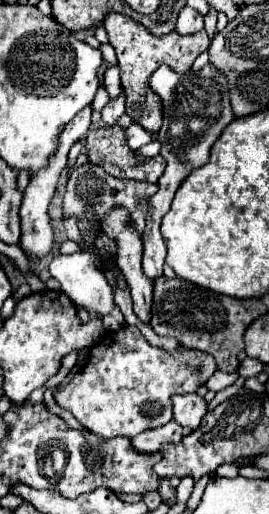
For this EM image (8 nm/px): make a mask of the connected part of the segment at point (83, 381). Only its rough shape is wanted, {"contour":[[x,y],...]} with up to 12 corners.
{"contour":[[104,334],[56,402],[102,438],[172,420],[210,354]]}

